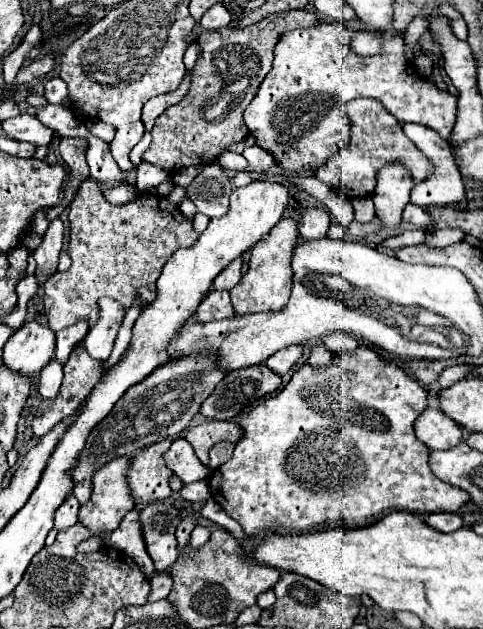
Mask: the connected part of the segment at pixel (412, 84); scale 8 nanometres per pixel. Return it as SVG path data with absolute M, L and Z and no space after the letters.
M322 22L314 28L286 32L274 48L274 66L260 84L254 100L244 112L244 122L258 146L268 148L284 172L302 174L316 170L350 142L350 120L344 104L354 98L376 98L400 124L414 122L432 128L450 140L456 120L456 98L438 90L416 74L404 58L400 34L380 34L384 48L376 56L358 56L350 50L352 28Z

